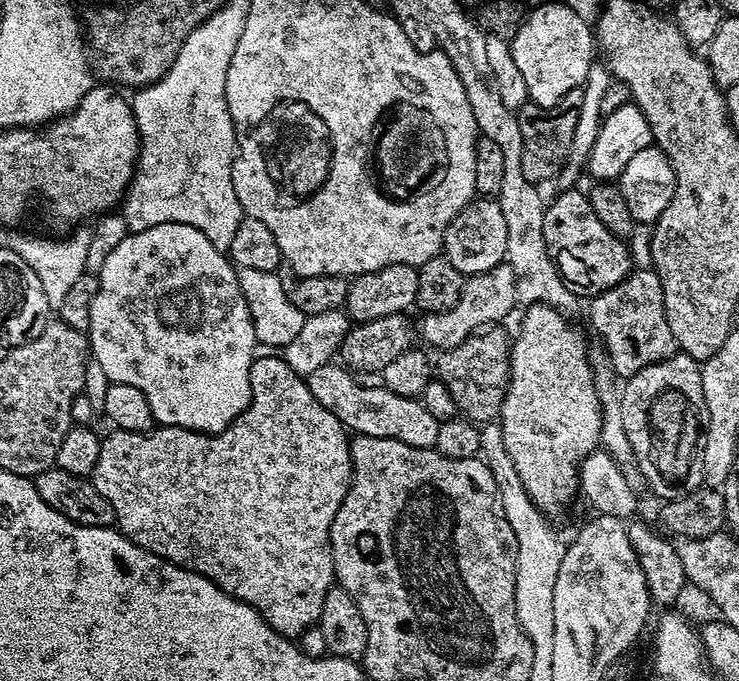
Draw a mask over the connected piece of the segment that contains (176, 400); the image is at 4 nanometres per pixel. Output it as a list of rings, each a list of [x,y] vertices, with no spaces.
[[[159,224],[141,232],[129,234],[110,252],[98,275],[100,289],[90,306],[90,326],[86,333],[90,341],[91,359],[98,366],[102,366],[102,370],[106,370],[106,378],[111,383],[136,386],[145,395],[157,425],[169,428],[189,428],[195,432],[215,434],[228,427],[248,409],[248,403],[252,401],[250,366],[254,353],[257,351],[255,348],[258,348],[254,322],[247,308],[246,298],[243,297],[242,290],[239,288],[237,269],[231,259],[221,249],[213,246],[210,238],[206,238],[206,234],[202,234],[202,230],[185,224]]]

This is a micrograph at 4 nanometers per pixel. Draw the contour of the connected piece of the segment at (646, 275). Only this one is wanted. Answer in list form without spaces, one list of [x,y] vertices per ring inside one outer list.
[[[633,271],[615,288],[591,297],[589,303],[592,304],[588,308],[592,328],[604,339],[608,356],[612,359],[611,371],[617,377],[627,378],[638,374],[638,370],[675,356],[678,351],[674,333],[670,331],[670,322],[666,322],[662,282],[655,271],[647,271]]]

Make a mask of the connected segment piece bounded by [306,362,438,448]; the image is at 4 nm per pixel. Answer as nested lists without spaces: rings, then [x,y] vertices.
[[[329,362],[319,366],[306,379],[310,394],[314,394],[314,398],[319,404],[326,410],[330,410],[330,414],[337,416],[349,433],[373,436],[374,438],[390,438],[398,442],[406,442],[406,446],[415,448],[435,448],[438,422],[434,418],[434,414],[430,414],[430,410],[426,410],[426,406],[421,404],[419,399],[402,398],[383,386],[371,388],[368,384],[359,384],[355,378],[357,379],[348,368],[336,362]]]

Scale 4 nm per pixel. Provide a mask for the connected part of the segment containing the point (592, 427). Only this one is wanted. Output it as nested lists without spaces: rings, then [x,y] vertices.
[[[530,304],[523,311],[524,317],[520,320],[520,329],[517,330],[516,336],[514,332],[514,339],[511,341],[508,352],[508,389],[504,395],[498,423],[502,430],[504,449],[506,454],[510,454],[510,462],[514,462],[514,470],[518,470],[518,478],[522,478],[522,486],[526,486],[526,494],[530,494],[530,498],[541,512],[551,514],[551,512],[562,511],[564,504],[571,502],[572,495],[577,495],[580,487],[580,465],[588,455],[597,451],[602,444],[600,431],[604,425],[605,409],[600,408],[600,396],[596,393],[598,380],[594,372],[592,376],[592,364],[588,361],[588,344],[584,341],[583,334],[564,317],[567,315],[559,308],[552,308],[548,304]]]

